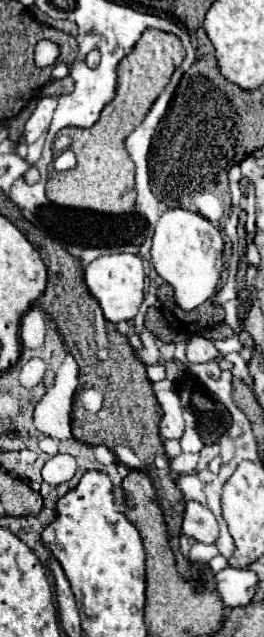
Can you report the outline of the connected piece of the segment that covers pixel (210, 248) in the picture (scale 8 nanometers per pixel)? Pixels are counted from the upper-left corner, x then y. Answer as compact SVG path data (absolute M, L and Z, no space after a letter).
M168 209L156 223L152 239L152 265L156 273L174 289L174 301L180 309L192 311L210 299L216 291L222 271L222 235L200 213L186 209Z

